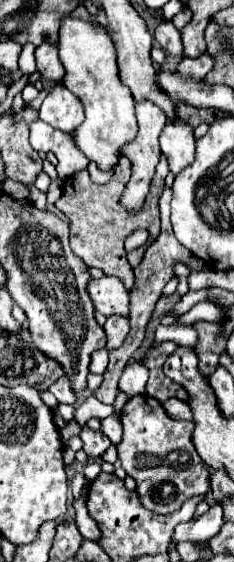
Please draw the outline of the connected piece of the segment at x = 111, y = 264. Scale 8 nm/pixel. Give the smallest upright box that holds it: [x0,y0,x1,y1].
[56,157,168,289]

